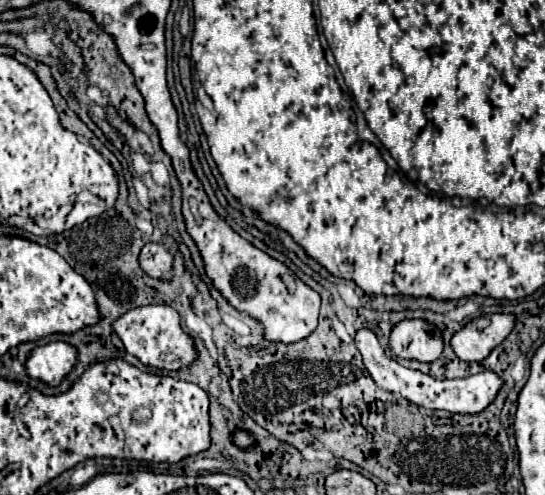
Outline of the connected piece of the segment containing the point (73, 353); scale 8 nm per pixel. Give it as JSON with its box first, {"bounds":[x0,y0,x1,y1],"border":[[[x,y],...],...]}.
{"bounds":[26,342,78,388],"border":[[[50,342],[30,350],[26,358],[26,374],[32,380],[42,380],[44,384],[56,388],[72,372],[78,362],[78,350],[68,342]]]}

